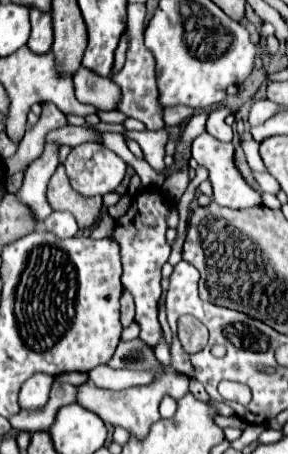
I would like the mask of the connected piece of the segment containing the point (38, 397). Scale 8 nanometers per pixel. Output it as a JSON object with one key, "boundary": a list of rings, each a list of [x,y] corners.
{"boundary":[[[33,374],[19,392],[19,406],[23,410],[39,410],[47,404],[49,388],[51,388],[53,376],[49,374]]]}

